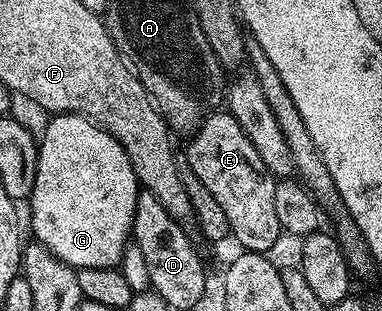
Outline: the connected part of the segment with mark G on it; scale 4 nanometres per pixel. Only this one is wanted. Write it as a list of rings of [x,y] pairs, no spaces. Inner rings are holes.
[[[54,114],[53,119],[45,127],[45,132],[39,135],[37,145],[37,168],[35,169],[35,189],[29,194],[27,206],[29,206],[29,219],[33,222],[32,235],[38,242],[44,244],[49,251],[55,253],[57,257],[63,260],[68,267],[80,269],[83,267],[117,267],[120,259],[125,255],[125,246],[130,246],[131,232],[133,230],[133,218],[135,217],[135,205],[139,194],[139,184],[137,182],[137,174],[131,165],[131,161],[127,157],[127,153],[123,149],[123,145],[119,145],[119,141],[115,141],[115,137],[111,137],[111,133],[107,133],[97,124],[92,123],[83,115],[59,115]]]

